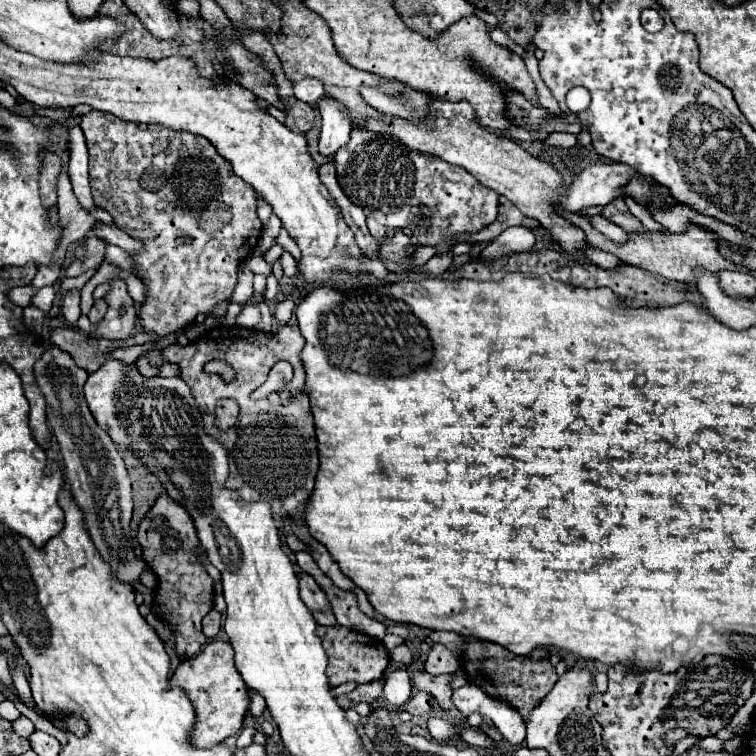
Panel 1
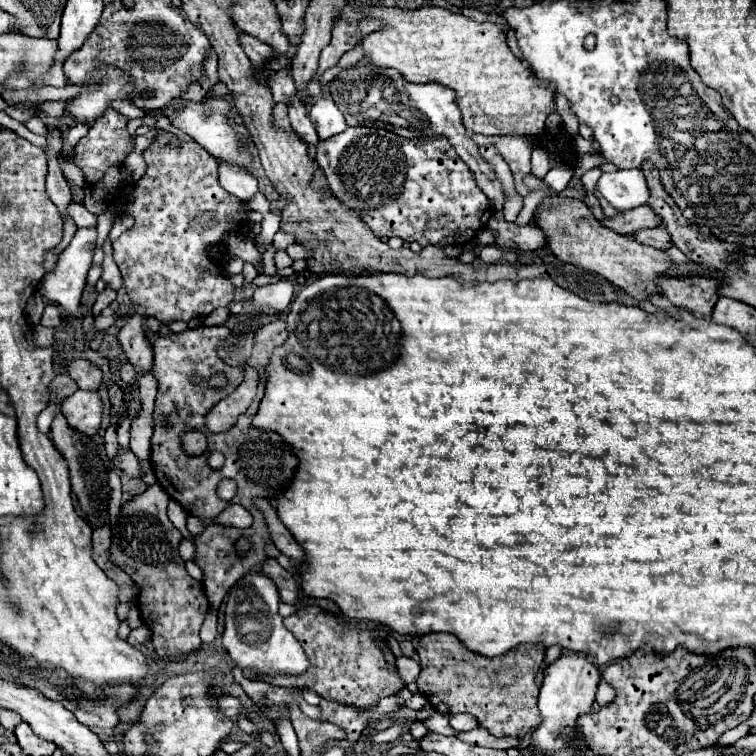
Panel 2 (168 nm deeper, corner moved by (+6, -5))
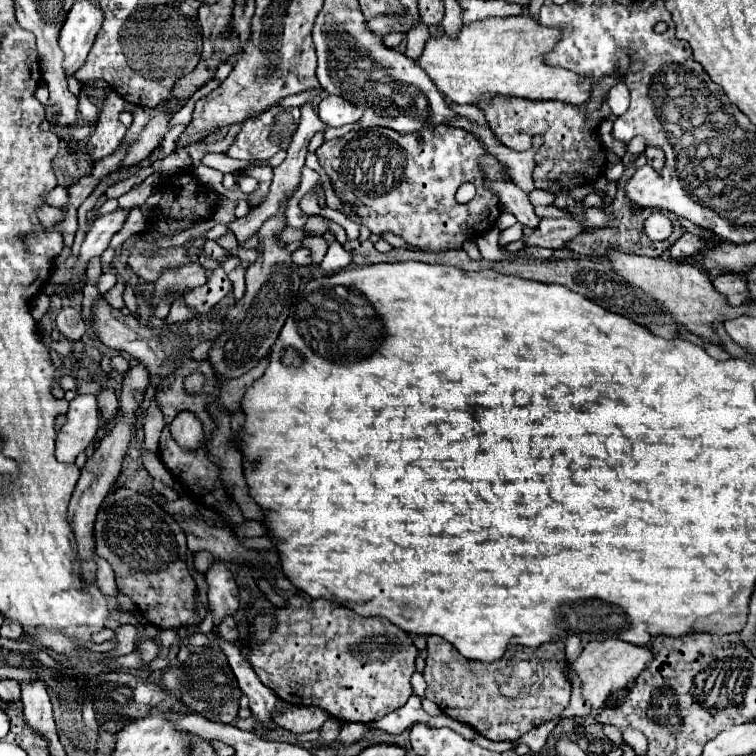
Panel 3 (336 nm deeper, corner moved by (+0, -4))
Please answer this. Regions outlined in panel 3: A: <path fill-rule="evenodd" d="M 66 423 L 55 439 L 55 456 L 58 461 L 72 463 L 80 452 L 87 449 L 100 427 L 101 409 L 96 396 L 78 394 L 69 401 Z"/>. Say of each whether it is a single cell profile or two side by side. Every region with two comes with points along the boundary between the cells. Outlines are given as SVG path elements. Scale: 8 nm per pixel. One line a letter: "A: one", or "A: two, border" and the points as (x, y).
A: one

